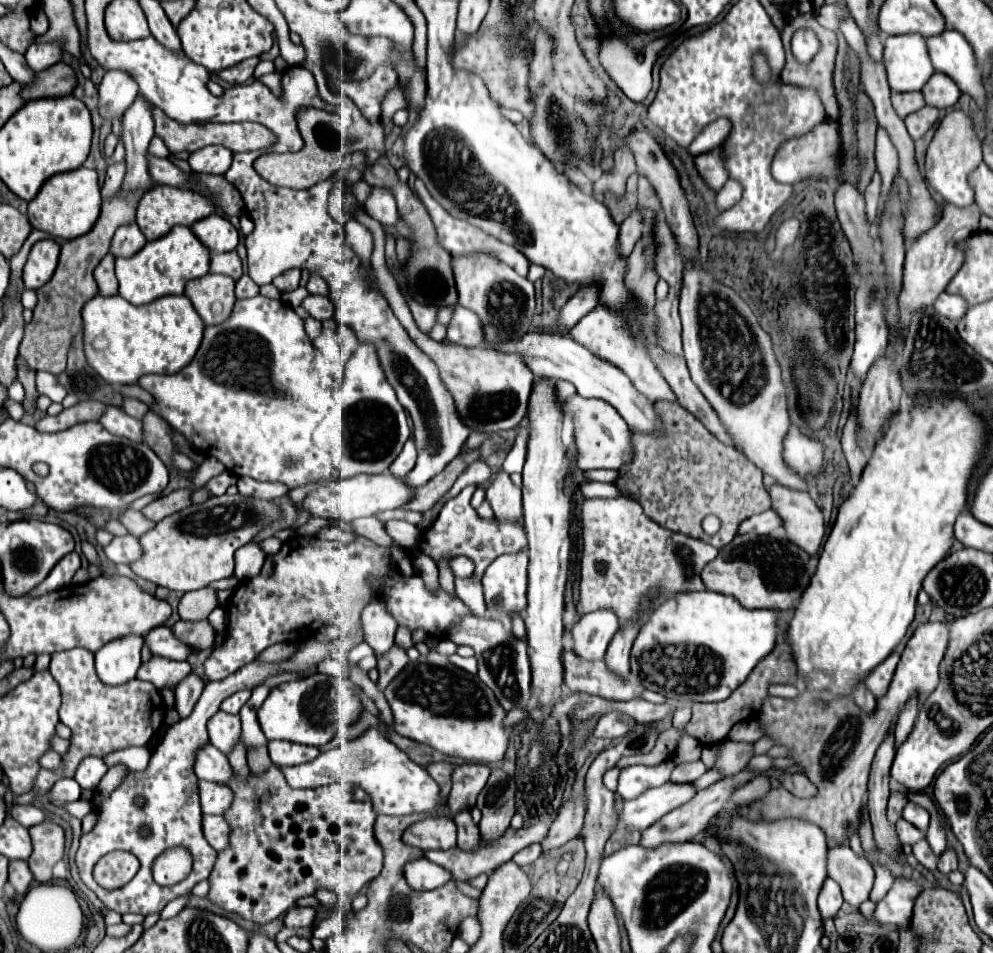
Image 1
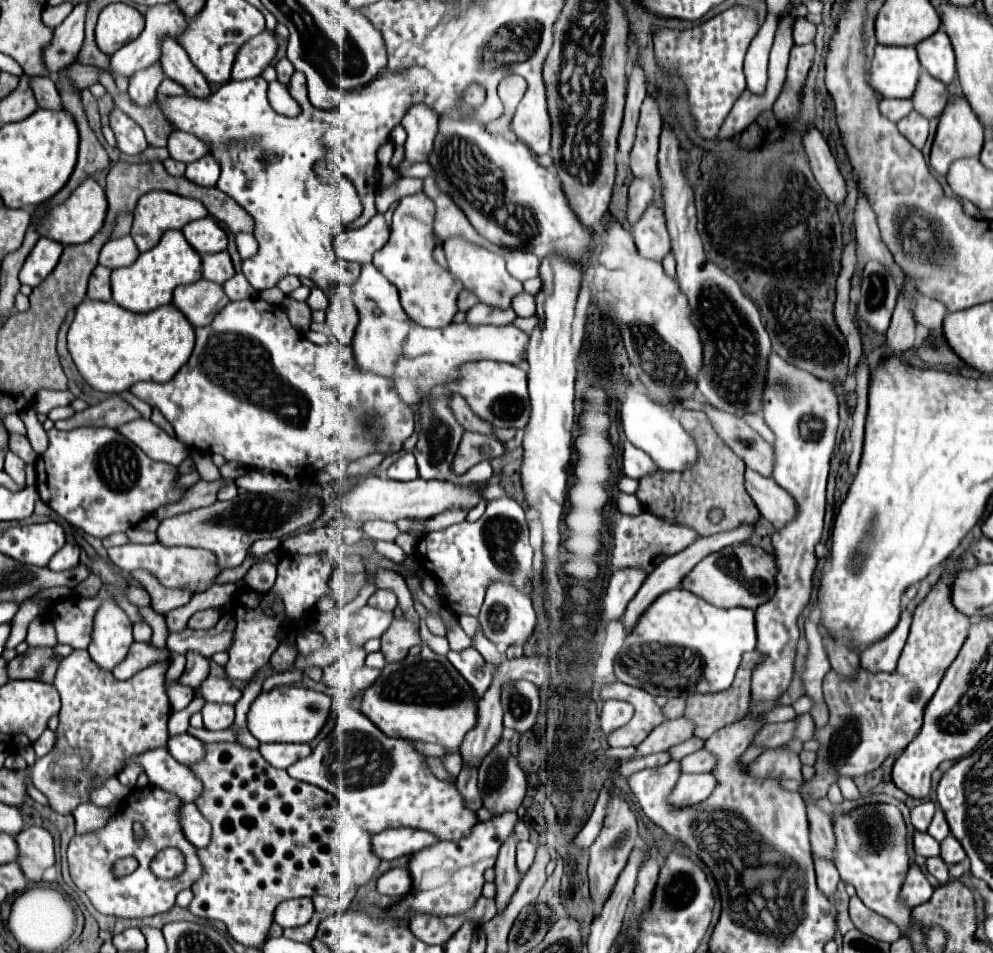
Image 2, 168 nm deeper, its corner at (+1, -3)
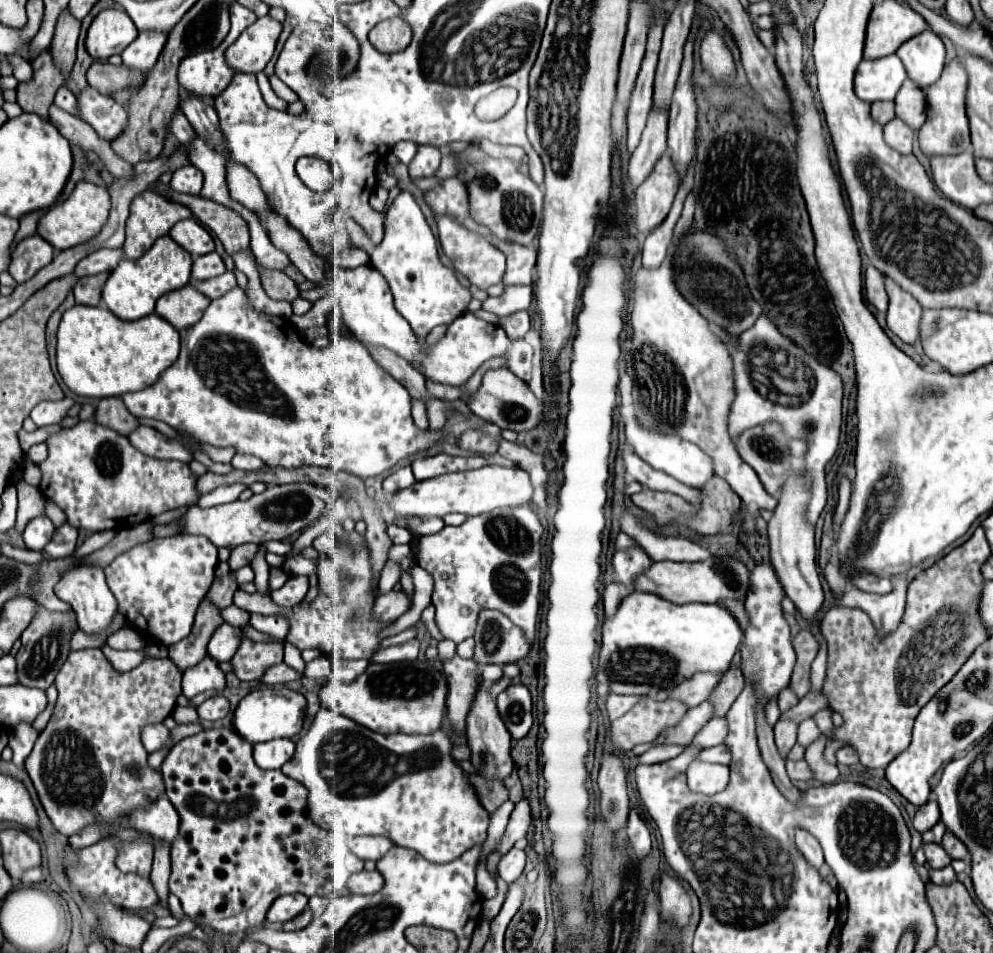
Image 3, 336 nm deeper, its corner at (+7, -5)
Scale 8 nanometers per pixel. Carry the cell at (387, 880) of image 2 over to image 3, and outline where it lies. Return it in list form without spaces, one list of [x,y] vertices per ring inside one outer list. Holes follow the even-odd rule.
[[[359,871],[355,875],[351,875],[347,887],[351,893],[357,895],[373,895],[379,893],[379,889],[385,885],[385,879],[381,877],[379,871]]]

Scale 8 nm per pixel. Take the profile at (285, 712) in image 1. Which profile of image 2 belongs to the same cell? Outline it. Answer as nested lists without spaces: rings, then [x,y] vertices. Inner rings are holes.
[[[287,685],[285,689],[263,691],[249,707],[247,729],[261,743],[309,743],[317,737],[331,713],[331,699],[319,691]]]

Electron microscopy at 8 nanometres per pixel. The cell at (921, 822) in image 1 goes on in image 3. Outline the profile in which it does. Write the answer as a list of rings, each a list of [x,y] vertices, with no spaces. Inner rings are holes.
[[[931,797],[925,805],[921,805],[913,817],[913,827],[919,831],[919,833],[925,833],[927,829],[931,829],[935,823],[939,821],[939,807],[937,807],[937,801],[935,797]]]

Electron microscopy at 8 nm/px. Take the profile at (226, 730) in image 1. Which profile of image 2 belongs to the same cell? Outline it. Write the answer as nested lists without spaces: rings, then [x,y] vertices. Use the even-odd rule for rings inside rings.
[[[205,703],[201,713],[203,713],[205,727],[211,731],[229,729],[235,719],[235,709],[227,703]]]

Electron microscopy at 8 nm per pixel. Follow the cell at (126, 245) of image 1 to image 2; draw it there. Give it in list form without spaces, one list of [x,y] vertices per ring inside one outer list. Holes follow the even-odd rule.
[[[127,235],[127,237],[107,241],[103,245],[103,249],[99,253],[99,265],[109,267],[109,269],[127,267],[127,265],[135,263],[137,257],[139,257],[139,251],[137,251],[131,235]]]

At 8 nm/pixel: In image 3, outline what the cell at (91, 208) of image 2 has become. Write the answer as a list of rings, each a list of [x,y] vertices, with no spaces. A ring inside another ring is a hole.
[[[81,181],[61,205],[55,205],[53,209],[49,209],[47,215],[41,217],[37,235],[41,235],[45,241],[49,241],[59,251],[75,247],[79,243],[89,241],[91,237],[95,237],[101,231],[101,227],[107,221],[109,207],[111,207],[111,201],[109,201],[109,193],[105,187]]]

